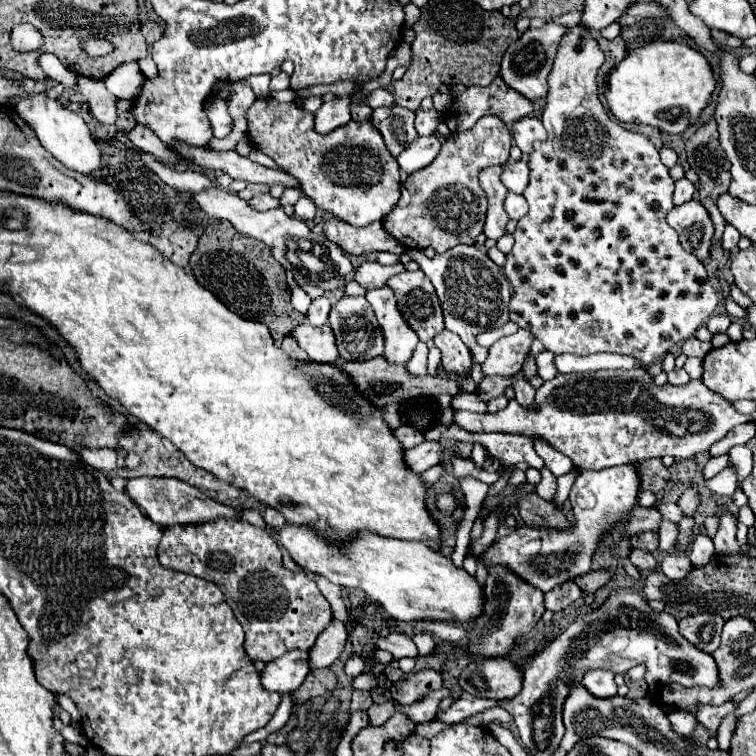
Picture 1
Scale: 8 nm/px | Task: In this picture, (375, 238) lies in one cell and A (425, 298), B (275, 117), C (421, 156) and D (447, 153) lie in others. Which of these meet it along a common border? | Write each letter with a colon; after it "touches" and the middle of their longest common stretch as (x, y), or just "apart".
A: apart
B: touches (352, 224)
C: apart
D: touches (391, 234)

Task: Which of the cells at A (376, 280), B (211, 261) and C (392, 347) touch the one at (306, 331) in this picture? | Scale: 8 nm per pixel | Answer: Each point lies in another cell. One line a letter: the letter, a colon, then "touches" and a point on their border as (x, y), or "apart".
A: apart
B: touches (297, 326)
C: apart

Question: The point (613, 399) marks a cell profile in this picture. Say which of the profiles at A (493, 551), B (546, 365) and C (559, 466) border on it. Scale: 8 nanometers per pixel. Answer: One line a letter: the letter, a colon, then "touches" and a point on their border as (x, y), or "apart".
A: touches (607, 467)
B: touches (552, 378)
C: touches (555, 449)

